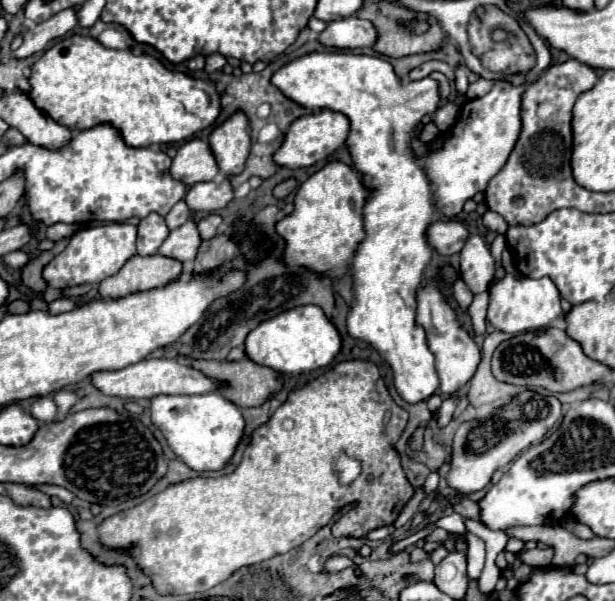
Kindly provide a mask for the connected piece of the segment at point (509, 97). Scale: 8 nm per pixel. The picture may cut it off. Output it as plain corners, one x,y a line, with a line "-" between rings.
496,81
490,93
462,105
458,123
444,135
442,151
428,151
422,159
428,179
436,185
436,203
444,215
458,215
464,201
484,191
488,181
508,161
522,131
520,111
524,91
526,85

